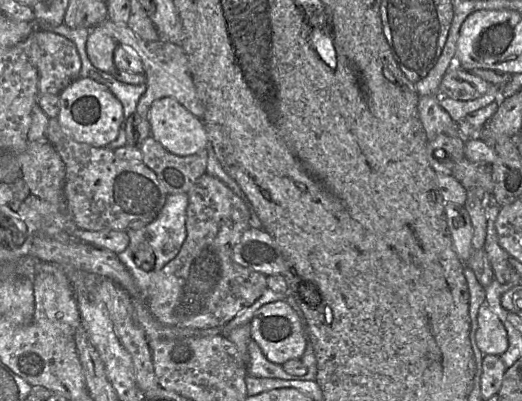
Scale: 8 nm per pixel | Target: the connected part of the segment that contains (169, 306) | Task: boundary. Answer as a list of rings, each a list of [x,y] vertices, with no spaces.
[[[205,173],[187,192],[186,239],[175,258],[157,271],[145,295],[154,318],[165,326],[222,326],[254,304],[267,289],[267,276],[233,260],[233,247],[251,227],[246,203],[220,179]]]

